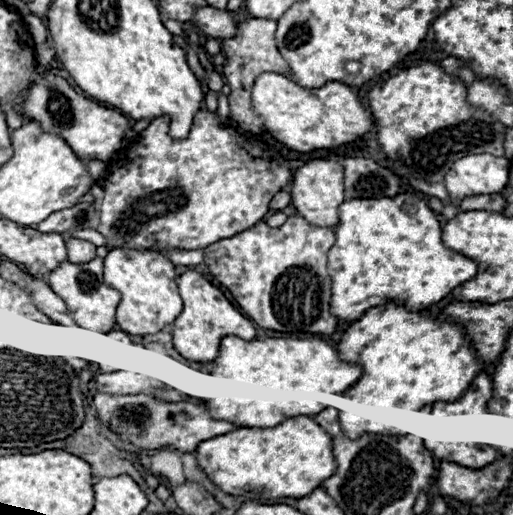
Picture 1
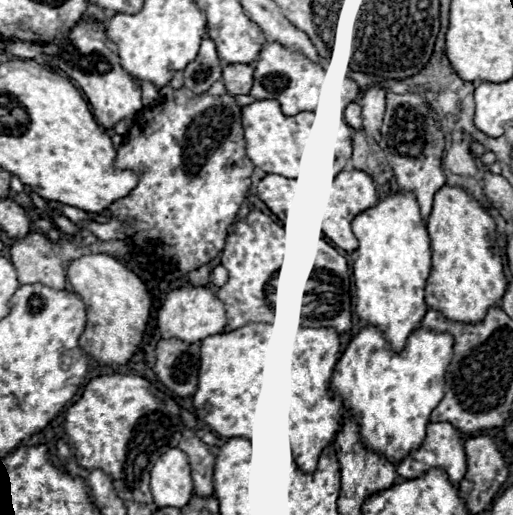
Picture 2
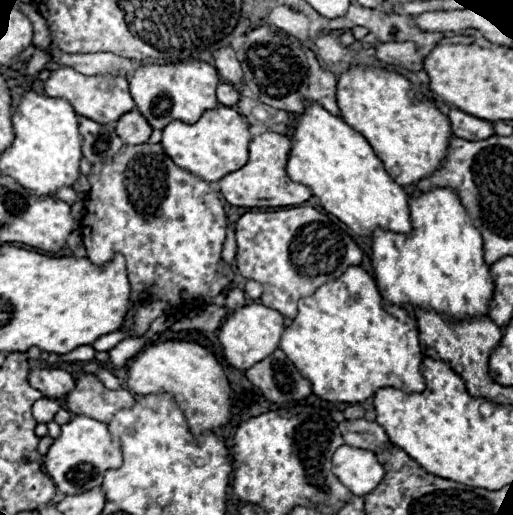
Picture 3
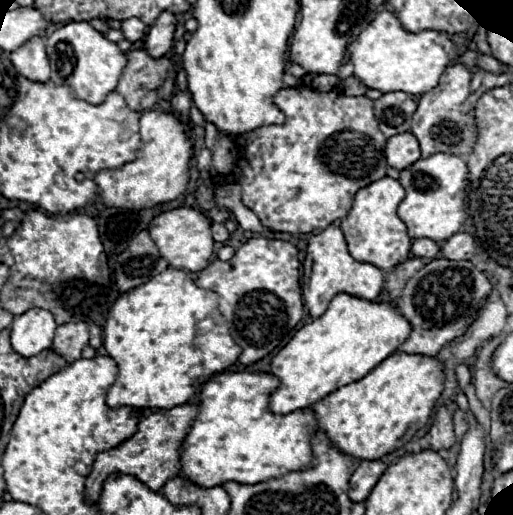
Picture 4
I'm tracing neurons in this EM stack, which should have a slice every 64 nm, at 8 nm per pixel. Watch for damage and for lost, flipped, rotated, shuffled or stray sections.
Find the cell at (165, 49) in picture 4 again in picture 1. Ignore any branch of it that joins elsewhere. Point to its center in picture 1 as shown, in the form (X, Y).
(217, 25)

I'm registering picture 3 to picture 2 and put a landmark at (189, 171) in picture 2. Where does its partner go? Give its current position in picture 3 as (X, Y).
(161, 230)

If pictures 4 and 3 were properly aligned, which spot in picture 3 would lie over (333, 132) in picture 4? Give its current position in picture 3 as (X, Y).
(123, 197)

